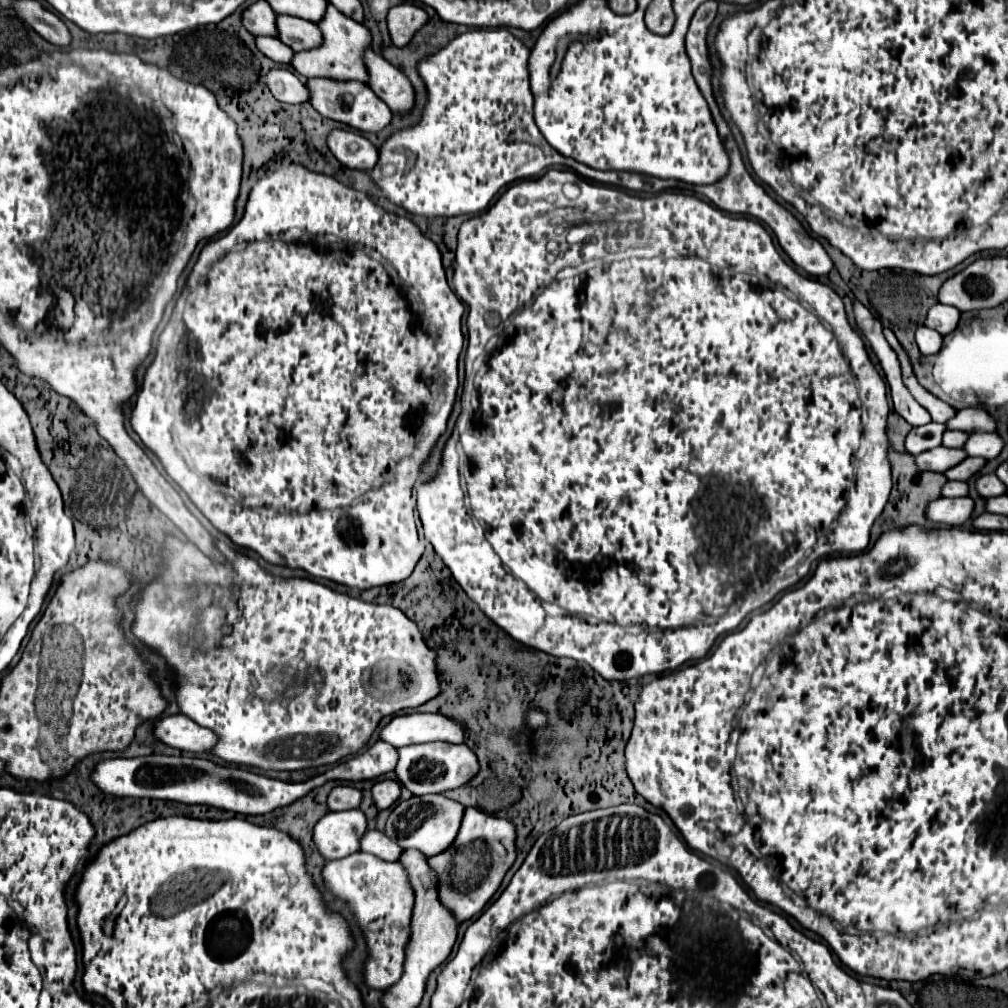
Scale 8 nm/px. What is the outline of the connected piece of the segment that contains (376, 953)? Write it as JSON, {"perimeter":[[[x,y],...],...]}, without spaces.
{"perimeter":[[[354,853],[344,859],[326,861],[322,867],[324,885],[334,897],[348,903],[354,919],[362,925],[362,935],[368,945],[362,981],[368,989],[388,989],[402,977],[404,947],[410,937],[410,915],[414,907],[414,891],[400,863],[382,861],[370,853]]]}

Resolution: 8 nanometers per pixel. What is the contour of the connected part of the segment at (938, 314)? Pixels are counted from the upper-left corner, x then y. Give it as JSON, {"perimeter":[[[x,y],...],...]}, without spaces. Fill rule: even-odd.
{"perimeter":[[[936,303],[934,307],[930,307],[924,325],[930,327],[930,329],[934,329],[934,331],[938,331],[940,335],[948,335],[950,331],[956,329],[958,319],[960,319],[960,311],[958,309],[950,307],[950,305]]]}

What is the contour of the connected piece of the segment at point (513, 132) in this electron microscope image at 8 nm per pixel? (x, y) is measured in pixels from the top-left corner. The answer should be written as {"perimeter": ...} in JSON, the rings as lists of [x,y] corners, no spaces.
{"perimeter":[[[474,29],[450,39],[444,49],[418,61],[416,69],[426,87],[426,105],[422,111],[422,119],[420,123],[404,127],[392,133],[388,139],[384,139],[384,143],[378,149],[378,163],[372,171],[368,171],[372,183],[382,189],[390,203],[426,219],[476,215],[490,205],[492,197],[500,191],[500,187],[510,185],[518,179],[536,177],[542,169],[550,165],[564,165],[586,179],[624,187],[630,191],[660,193],[670,189],[670,183],[662,183],[662,179],[638,173],[596,171],[574,159],[558,155],[558,151],[554,151],[546,143],[546,139],[542,139],[542,133],[534,123],[534,95],[530,91],[528,59],[530,49],[508,29]]]}

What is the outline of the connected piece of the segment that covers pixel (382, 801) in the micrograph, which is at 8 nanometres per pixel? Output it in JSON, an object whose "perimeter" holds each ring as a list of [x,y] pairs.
{"perimeter":[[[378,781],[372,787],[372,801],[376,809],[388,809],[396,799],[400,797],[400,785],[398,781]]]}

